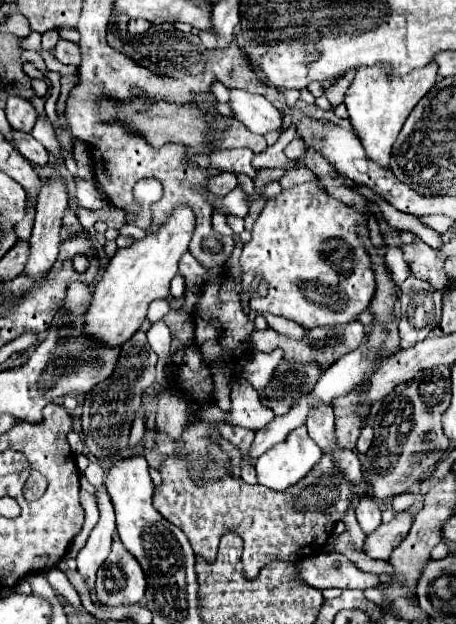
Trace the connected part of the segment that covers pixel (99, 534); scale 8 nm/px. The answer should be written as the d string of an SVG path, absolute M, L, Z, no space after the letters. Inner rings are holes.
M101 484L101 488L97 488L97 506L99 506L99 522L97 526L91 530L87 544L79 550L77 554L77 570L83 576L83 580L87 582L89 588L95 586L95 574L99 570L99 566L105 562L105 558L109 556L109 548L111 548L111 536L115 532L115 514L113 514L113 504L111 498L107 494L105 484Z

